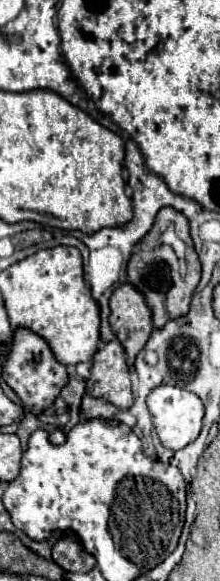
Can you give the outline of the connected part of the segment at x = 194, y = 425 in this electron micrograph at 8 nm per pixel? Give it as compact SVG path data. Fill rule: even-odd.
M158 386L152 390L152 394L148 394L146 404L152 416L154 430L164 448L180 450L198 438L202 428L202 418L204 418L204 406L196 394L178 386Z

